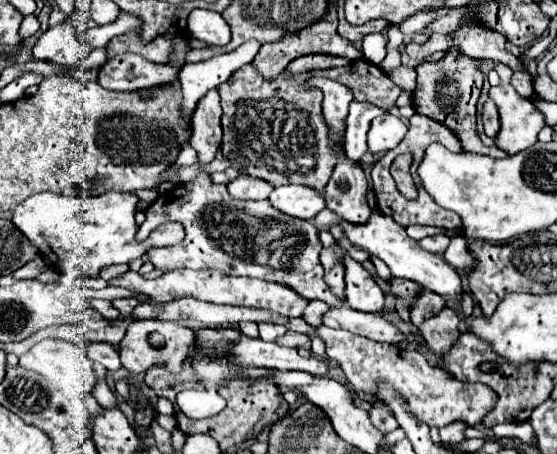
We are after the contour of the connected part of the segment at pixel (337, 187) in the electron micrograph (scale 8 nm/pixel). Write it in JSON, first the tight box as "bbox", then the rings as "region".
{"bbox":[325,146,371,224],"region":[[[337,146],[339,162],[333,170],[329,184],[325,186],[327,208],[337,212],[345,222],[365,224],[371,216],[367,204],[367,180],[361,166],[347,166],[343,162],[343,148]]]}

